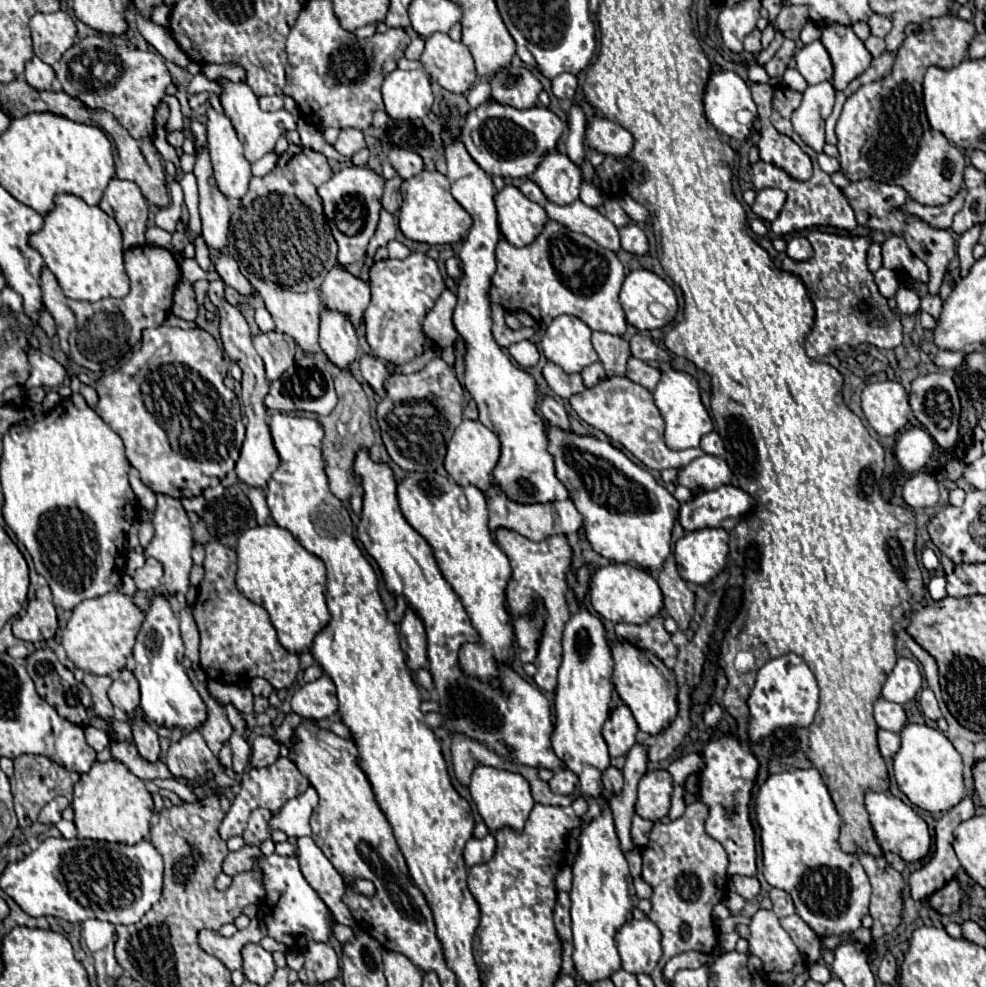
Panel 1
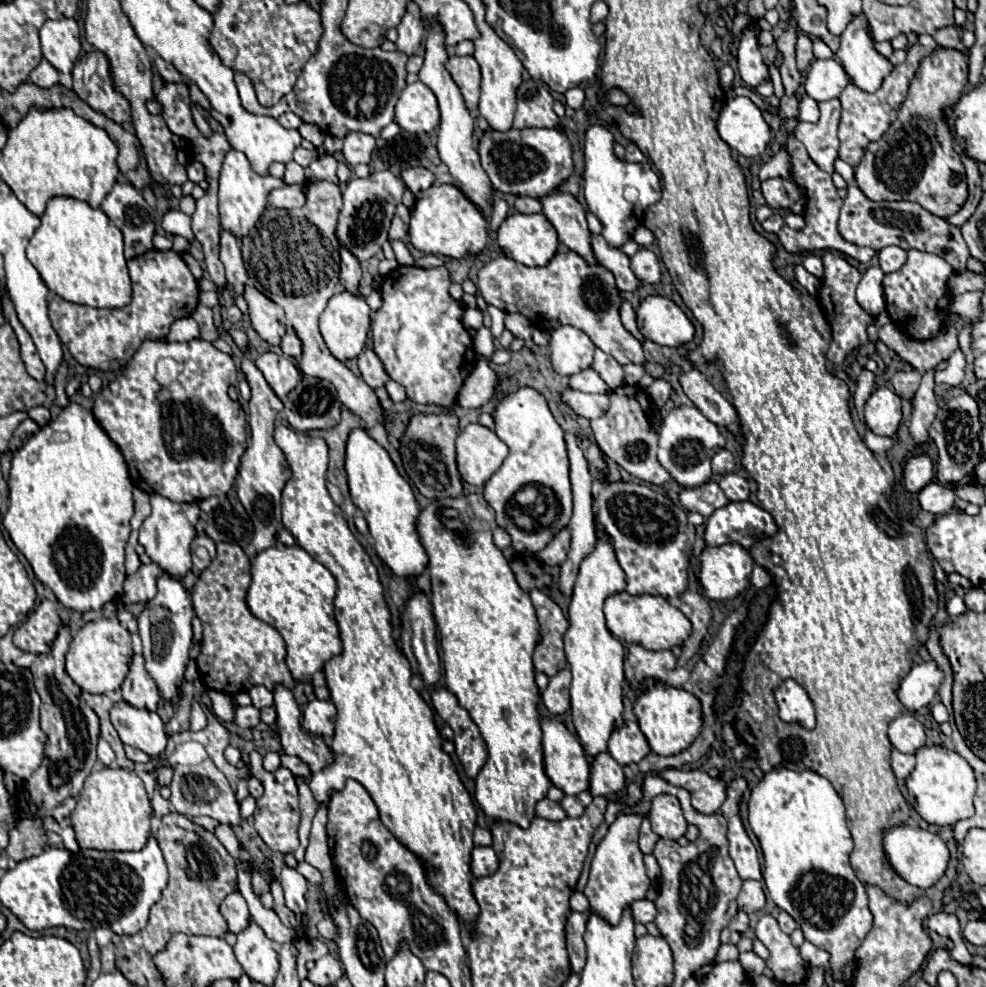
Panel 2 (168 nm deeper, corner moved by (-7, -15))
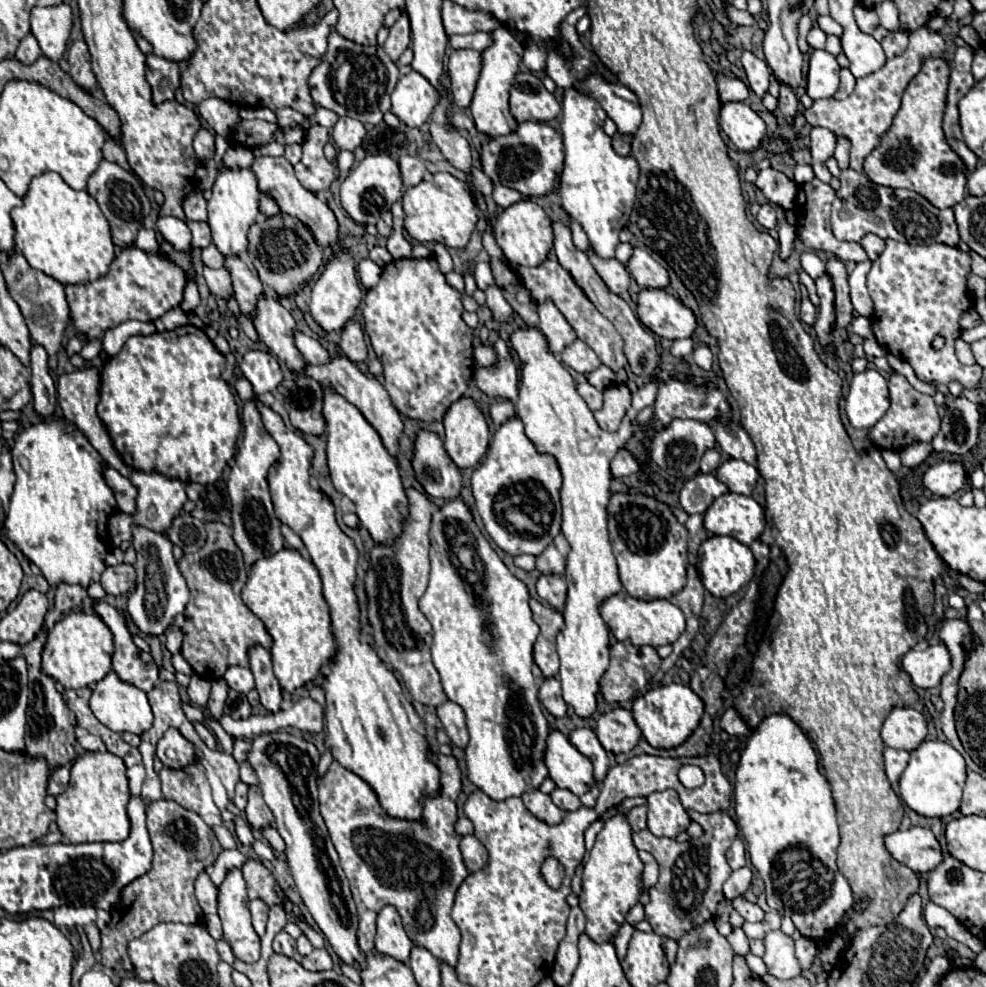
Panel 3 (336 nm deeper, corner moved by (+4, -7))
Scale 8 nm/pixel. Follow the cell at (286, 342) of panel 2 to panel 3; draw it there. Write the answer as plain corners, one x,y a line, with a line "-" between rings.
295,330
293,340
295,340
297,350
303,354
303,358
305,358
307,362
311,362
311,364
325,364
325,362
329,360
329,352
327,352
317,340
305,336
303,332

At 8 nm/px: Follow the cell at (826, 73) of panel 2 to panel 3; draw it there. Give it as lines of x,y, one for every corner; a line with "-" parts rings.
813,50
807,72
807,94
817,98
831,98
839,88
839,68
835,56
825,50

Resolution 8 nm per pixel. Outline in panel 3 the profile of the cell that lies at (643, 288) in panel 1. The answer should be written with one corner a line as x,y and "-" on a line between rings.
641,290
637,316
645,328
667,340
689,338
697,326
693,312
663,290

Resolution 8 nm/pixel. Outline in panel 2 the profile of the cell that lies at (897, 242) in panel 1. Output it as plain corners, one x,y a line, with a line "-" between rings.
886,246
878,252
878,264
886,274
898,270
904,262
906,262
906,252
898,246

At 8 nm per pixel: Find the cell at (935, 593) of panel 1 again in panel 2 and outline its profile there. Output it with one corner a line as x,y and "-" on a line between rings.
955,595
954,598
946,604
946,610
948,610
948,614
950,614
950,616
960,616
960,614
964,614
964,612
966,612
964,598
960,598
960,596

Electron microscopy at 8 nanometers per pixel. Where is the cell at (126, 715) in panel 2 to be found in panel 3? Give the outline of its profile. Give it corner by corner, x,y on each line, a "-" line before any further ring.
109,672
103,680
99,680
93,686
91,710
101,724
105,724
107,728
111,728
113,732
119,732
119,734
123,734
123,732
143,734
153,724
153,712
151,712
151,706
147,702
145,692
141,692
139,688
135,688
127,682
121,682
115,672

